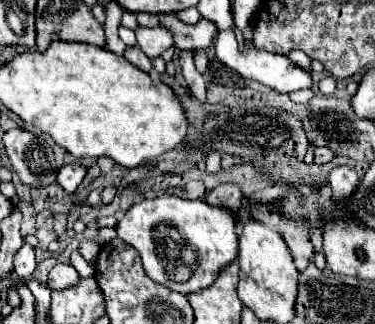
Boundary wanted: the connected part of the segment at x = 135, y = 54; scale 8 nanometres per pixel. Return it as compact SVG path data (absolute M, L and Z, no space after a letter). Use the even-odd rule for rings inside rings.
M127 47L125 53L123 53L123 57L125 57L129 63L137 65L141 71L149 71L149 69L151 69L151 59L149 59L139 47Z

